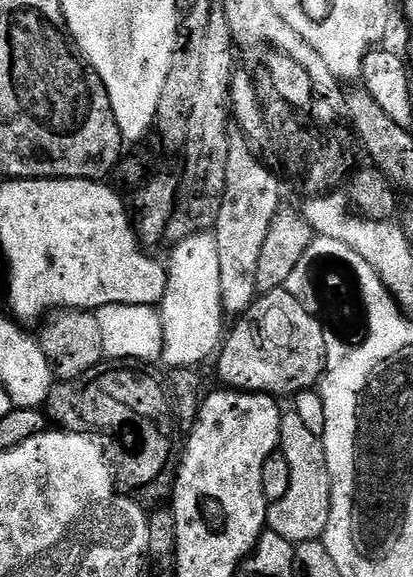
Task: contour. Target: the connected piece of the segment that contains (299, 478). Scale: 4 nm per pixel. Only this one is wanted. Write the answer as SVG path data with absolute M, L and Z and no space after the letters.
M292 409L287 410L280 425L280 452L287 459L289 468L288 491L266 509L266 526L280 533L295 545L313 539L321 540L328 525L328 513L332 505L332 485L326 464L326 446L316 433L311 433Z

